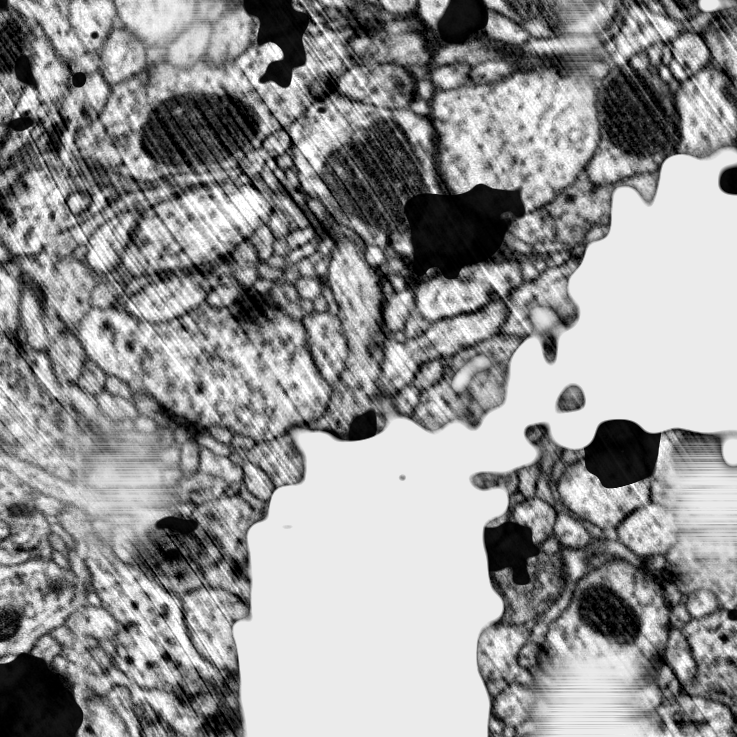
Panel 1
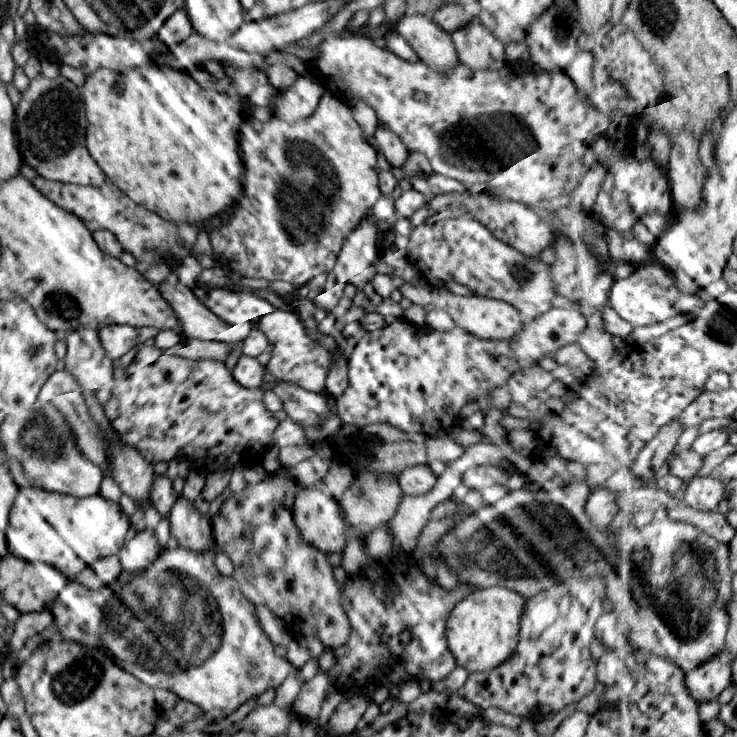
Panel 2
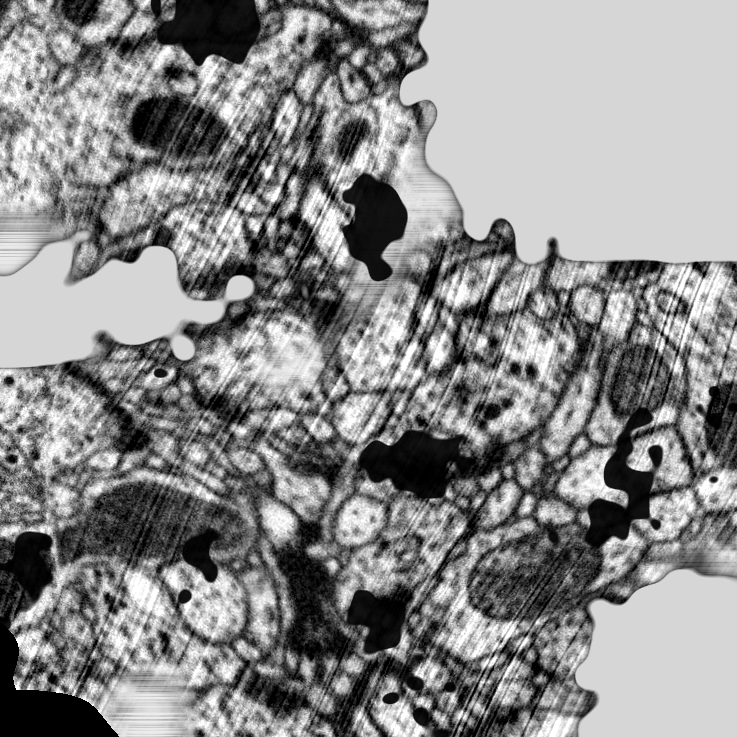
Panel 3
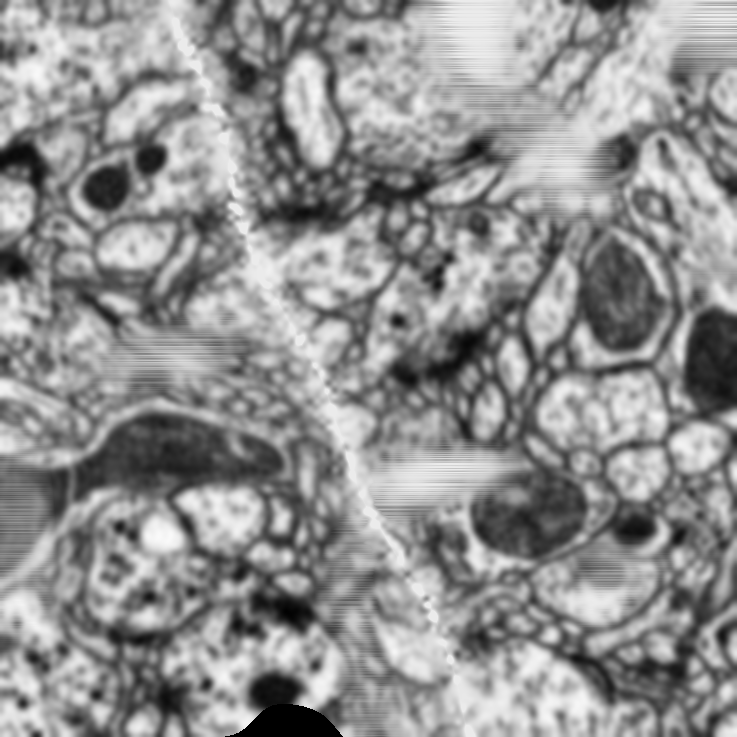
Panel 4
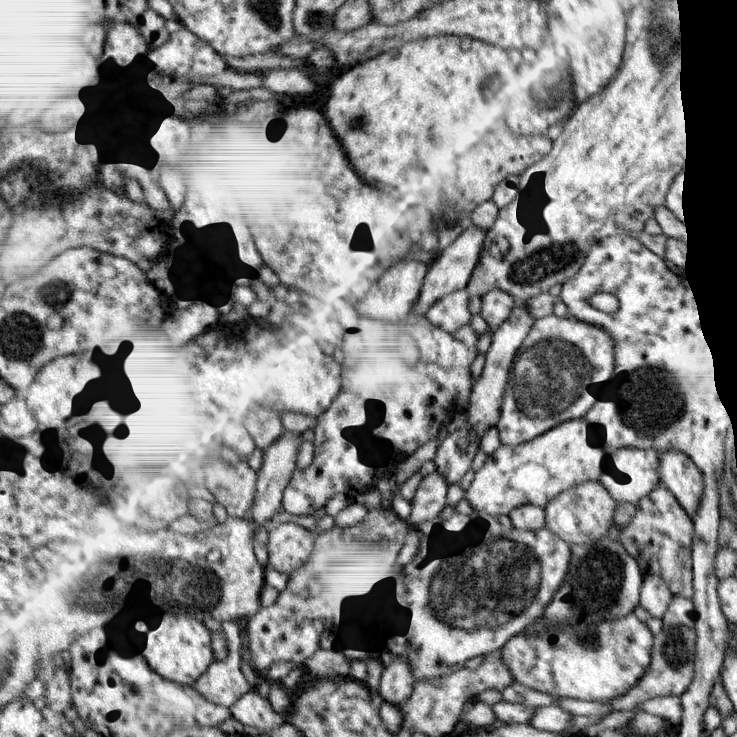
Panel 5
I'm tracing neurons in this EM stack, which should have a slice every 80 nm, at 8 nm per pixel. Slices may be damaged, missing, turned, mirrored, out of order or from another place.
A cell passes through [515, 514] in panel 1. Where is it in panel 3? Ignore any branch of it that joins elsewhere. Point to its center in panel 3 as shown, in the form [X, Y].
[553, 512]

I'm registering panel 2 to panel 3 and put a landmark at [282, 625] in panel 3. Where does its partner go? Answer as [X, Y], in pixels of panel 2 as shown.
[416, 645]

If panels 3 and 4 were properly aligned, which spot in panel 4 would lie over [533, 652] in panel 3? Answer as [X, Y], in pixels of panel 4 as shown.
[528, 591]

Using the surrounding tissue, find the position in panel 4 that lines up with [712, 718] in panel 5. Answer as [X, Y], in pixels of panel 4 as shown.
[696, 663]

